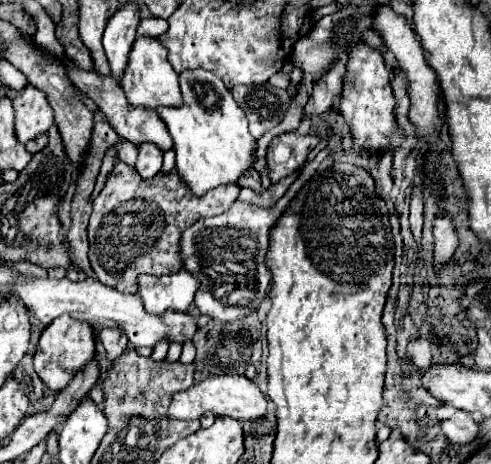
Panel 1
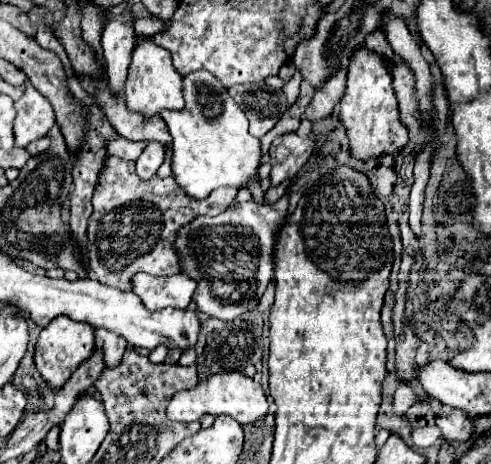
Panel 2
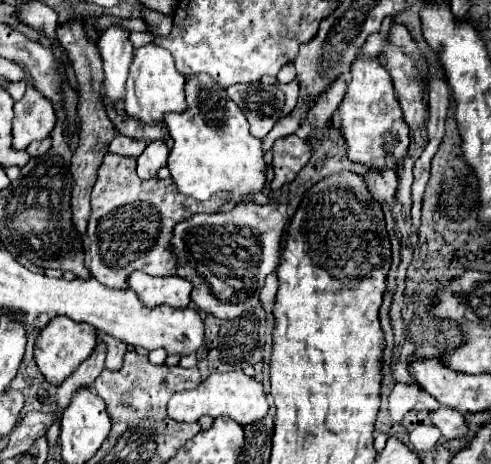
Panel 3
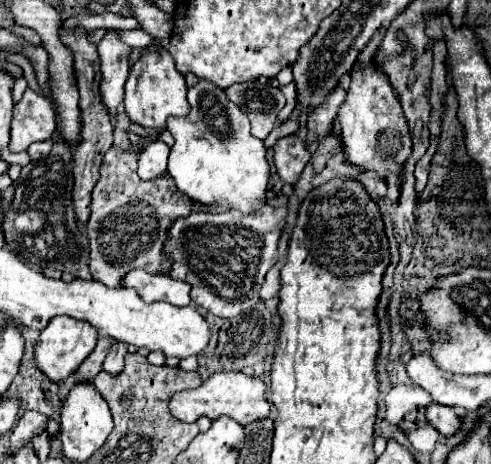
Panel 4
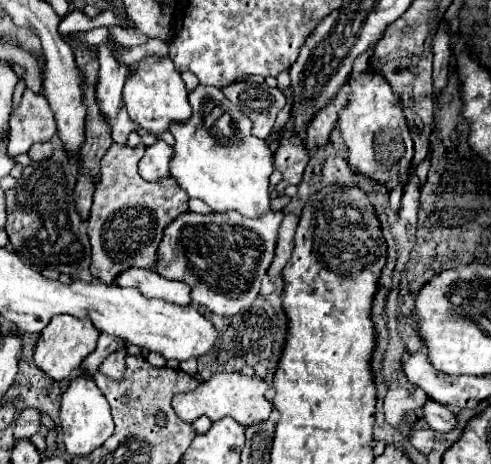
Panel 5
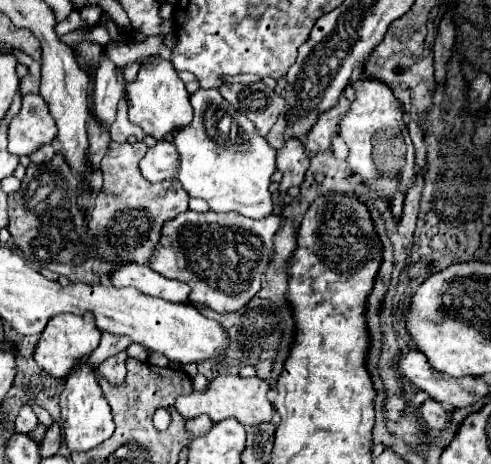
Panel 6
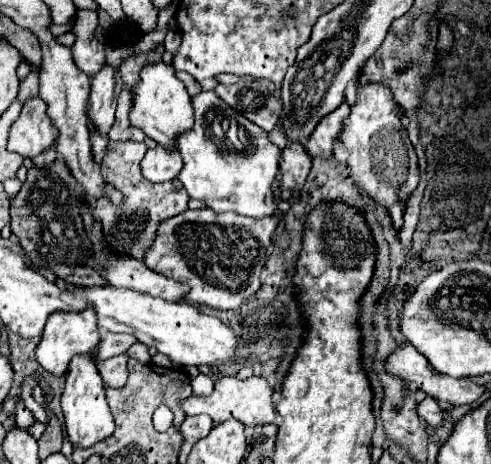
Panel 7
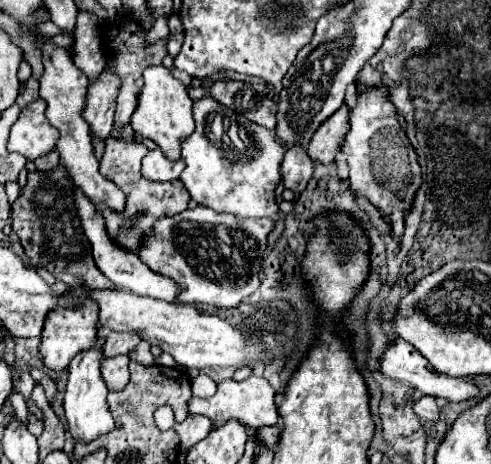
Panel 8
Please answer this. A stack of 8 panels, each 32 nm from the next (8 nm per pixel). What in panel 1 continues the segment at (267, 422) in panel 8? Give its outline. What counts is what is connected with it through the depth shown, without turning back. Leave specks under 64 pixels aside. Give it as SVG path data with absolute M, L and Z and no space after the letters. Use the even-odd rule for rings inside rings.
M216 374L194 384L188 390L176 392L172 404L168 406L168 416L172 416L172 420L198 420L202 414L212 412L220 416L232 416L238 422L248 422L264 416L266 406L268 400L254 380L240 374Z

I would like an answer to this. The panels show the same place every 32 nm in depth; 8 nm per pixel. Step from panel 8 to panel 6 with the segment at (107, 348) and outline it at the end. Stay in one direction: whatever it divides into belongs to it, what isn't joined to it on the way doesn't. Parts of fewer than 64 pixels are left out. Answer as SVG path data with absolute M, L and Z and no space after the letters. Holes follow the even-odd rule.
M102 332L102 340L98 344L98 348L90 354L90 364L94 364L94 368L104 362L108 356L116 354L116 352L124 352L128 346L132 344L132 340L128 340L128 336L112 336L110 332Z

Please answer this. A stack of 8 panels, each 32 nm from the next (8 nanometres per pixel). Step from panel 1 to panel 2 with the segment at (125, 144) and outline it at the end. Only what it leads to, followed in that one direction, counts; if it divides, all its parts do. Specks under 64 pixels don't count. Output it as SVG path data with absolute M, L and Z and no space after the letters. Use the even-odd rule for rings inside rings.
M116 138L108 146L108 154L116 154L116 156L126 158L126 160L136 160L142 150L144 150L144 142L130 142L124 138Z

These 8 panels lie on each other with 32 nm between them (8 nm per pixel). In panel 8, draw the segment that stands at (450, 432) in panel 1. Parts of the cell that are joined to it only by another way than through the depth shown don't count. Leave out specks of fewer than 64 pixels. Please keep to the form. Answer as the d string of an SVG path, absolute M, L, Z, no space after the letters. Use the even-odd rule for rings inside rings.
M422 396L420 400L414 402L414 412L420 420L424 422L434 422L438 420L438 412L440 412L440 406L436 404L436 398L432 396Z

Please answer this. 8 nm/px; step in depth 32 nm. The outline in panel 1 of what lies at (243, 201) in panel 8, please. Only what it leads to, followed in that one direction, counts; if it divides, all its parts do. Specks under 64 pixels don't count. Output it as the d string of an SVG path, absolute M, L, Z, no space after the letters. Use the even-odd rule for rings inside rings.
M202 68L182 72L180 88L184 106L158 110L174 140L176 172L180 180L194 196L204 196L204 192L218 186L238 184L238 180L254 170L256 164L256 138L248 132L244 110L238 108L224 82Z

